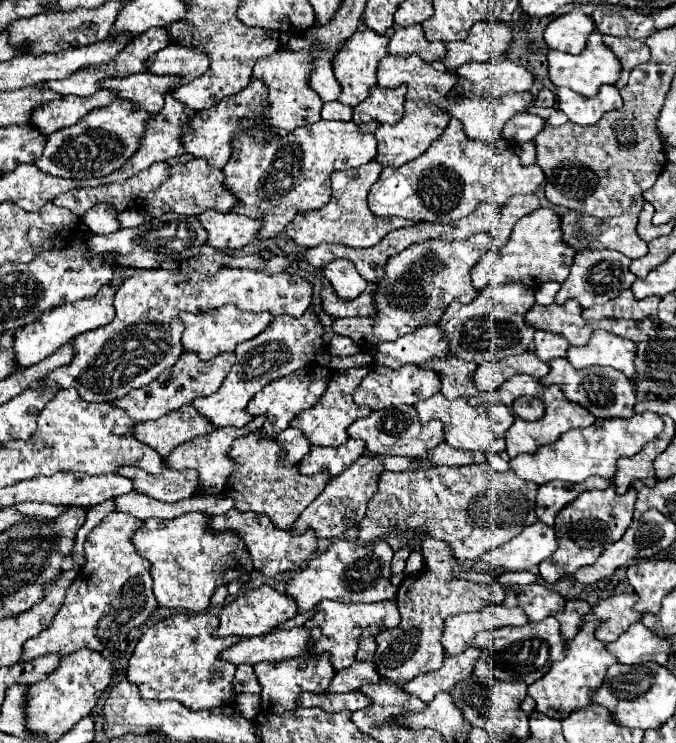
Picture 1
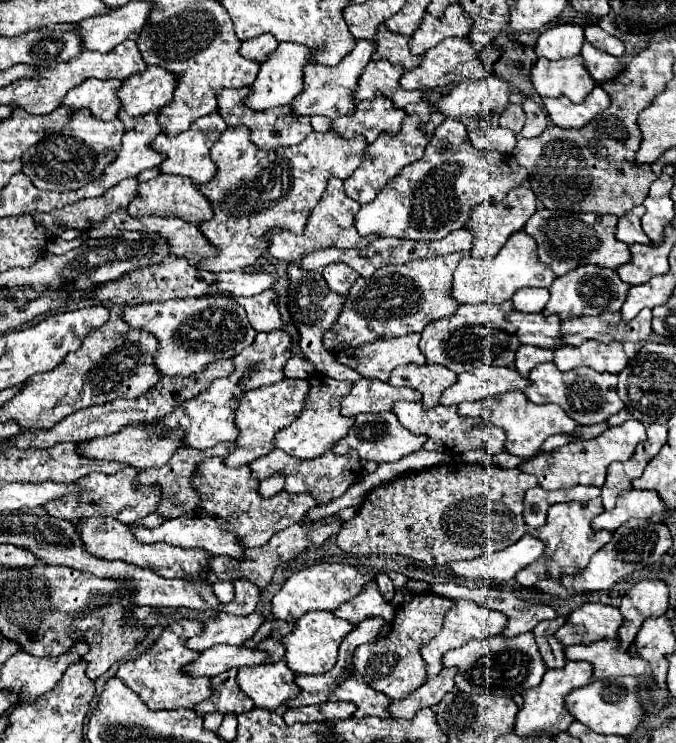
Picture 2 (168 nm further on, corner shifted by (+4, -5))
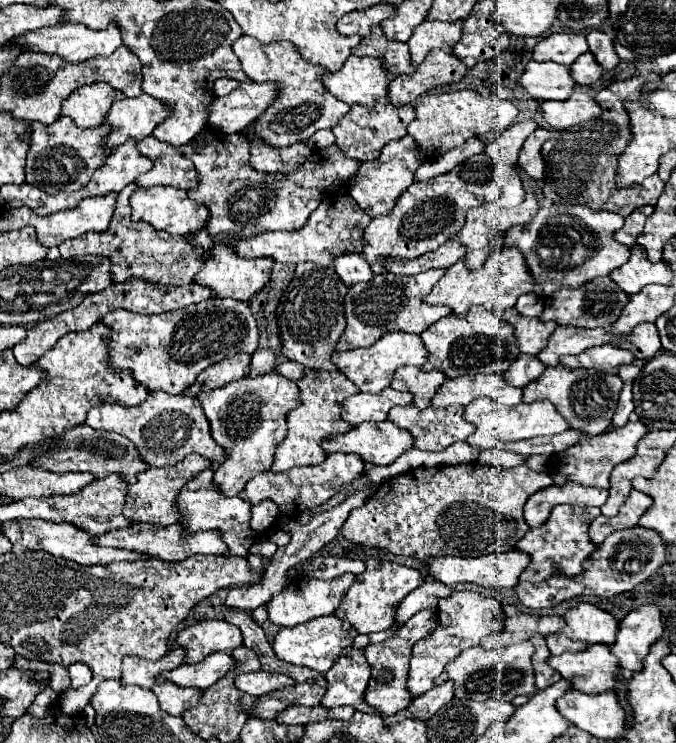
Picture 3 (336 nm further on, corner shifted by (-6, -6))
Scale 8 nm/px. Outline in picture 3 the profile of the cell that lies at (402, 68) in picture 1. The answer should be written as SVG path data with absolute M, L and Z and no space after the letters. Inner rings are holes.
M350 56L338 72L322 76L322 84L332 96L348 106L362 104L368 108L386 98L388 82L390 78L382 68L382 60L358 56Z

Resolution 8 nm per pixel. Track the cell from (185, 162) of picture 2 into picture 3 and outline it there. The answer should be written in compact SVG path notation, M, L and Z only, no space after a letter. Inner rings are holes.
M146 136L146 140L138 142L138 152L152 160L152 168L138 176L138 188L152 188L152 186L174 186L180 190L192 190L198 184L198 172L184 158L178 148L156 140L154 136Z

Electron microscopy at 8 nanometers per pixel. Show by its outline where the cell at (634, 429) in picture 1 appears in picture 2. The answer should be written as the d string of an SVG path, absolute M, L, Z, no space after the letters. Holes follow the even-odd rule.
M630 419L620 427L612 427L604 431L602 435L588 439L588 441L574 441L564 447L558 447L554 451L542 451L530 461L518 465L520 471L536 475L538 485L544 489L570 489L576 485L596 485L602 487L606 479L606 467L614 461L628 461L636 449L638 443L646 439L646 425Z

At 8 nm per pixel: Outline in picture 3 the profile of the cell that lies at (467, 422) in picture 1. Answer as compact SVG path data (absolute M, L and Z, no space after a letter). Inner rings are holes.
M410 404L410 406L394 406L388 414L388 420L398 424L400 428L408 430L414 436L414 448L418 448L418 450L444 450L458 440L466 440L474 432L474 426L462 418L462 412L464 412L462 406L446 406L446 408L432 408L430 406L424 410L418 410L414 404Z

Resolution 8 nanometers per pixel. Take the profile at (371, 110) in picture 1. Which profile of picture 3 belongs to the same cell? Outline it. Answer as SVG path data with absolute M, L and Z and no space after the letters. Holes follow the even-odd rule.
M380 100L370 110L366 106L352 106L350 112L340 120L340 124L332 132L336 136L336 146L346 156L350 156L352 160L358 160L358 162L370 162L380 156L380 150L388 142L406 136L406 128L414 118L416 118L416 112L412 106L394 108L392 104L388 104L388 100Z

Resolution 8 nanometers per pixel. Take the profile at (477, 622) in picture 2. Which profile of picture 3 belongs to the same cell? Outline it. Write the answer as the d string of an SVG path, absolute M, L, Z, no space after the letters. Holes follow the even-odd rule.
M454 592L450 598L438 602L438 630L430 636L418 640L410 654L410 672L408 672L408 692L416 698L428 692L434 686L434 678L452 662L462 650L478 646L480 640L488 634L504 630L504 608L496 598L486 598L476 592Z

